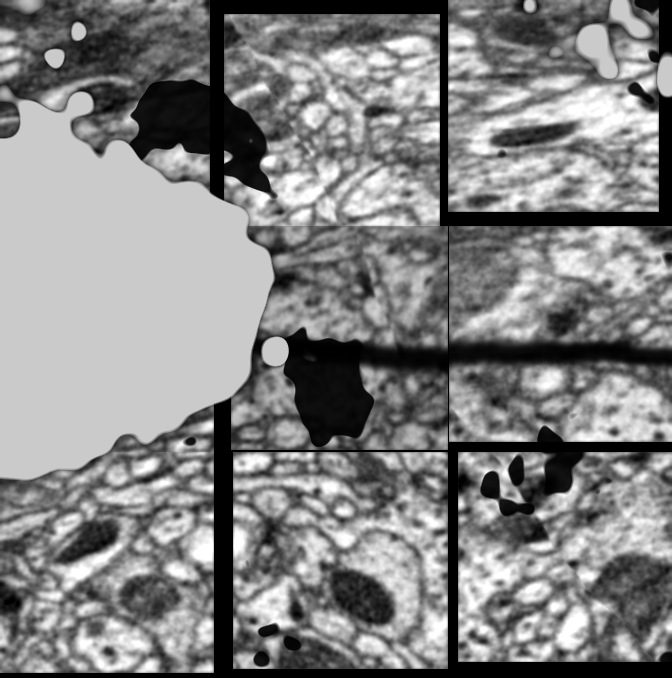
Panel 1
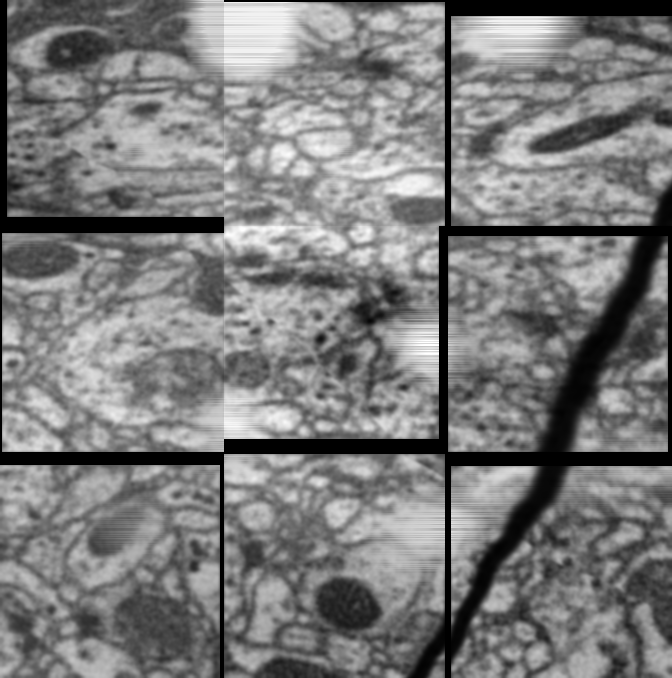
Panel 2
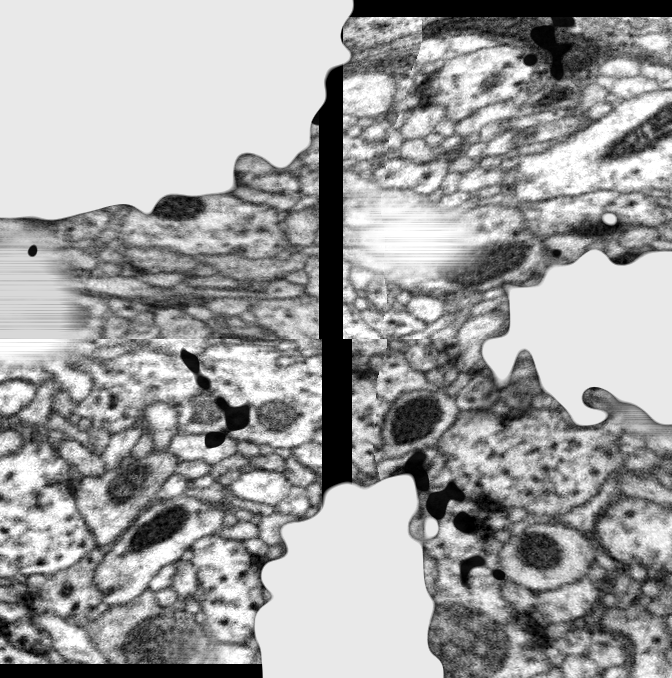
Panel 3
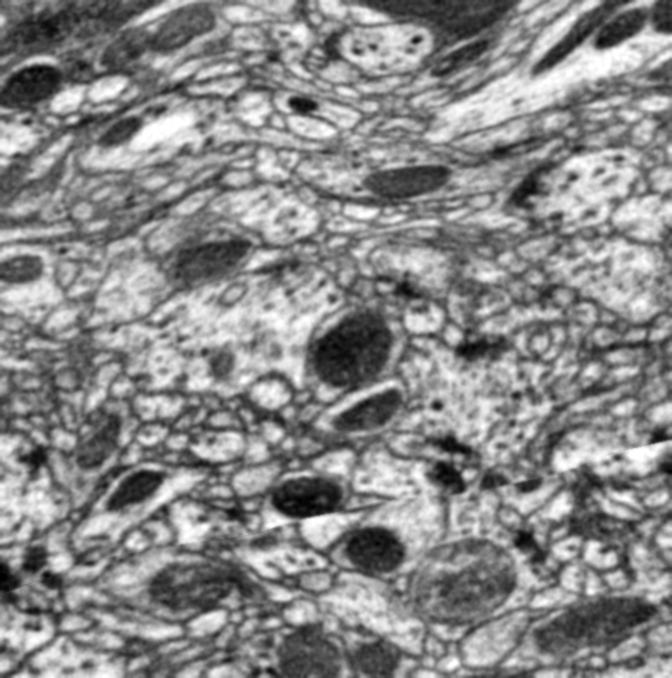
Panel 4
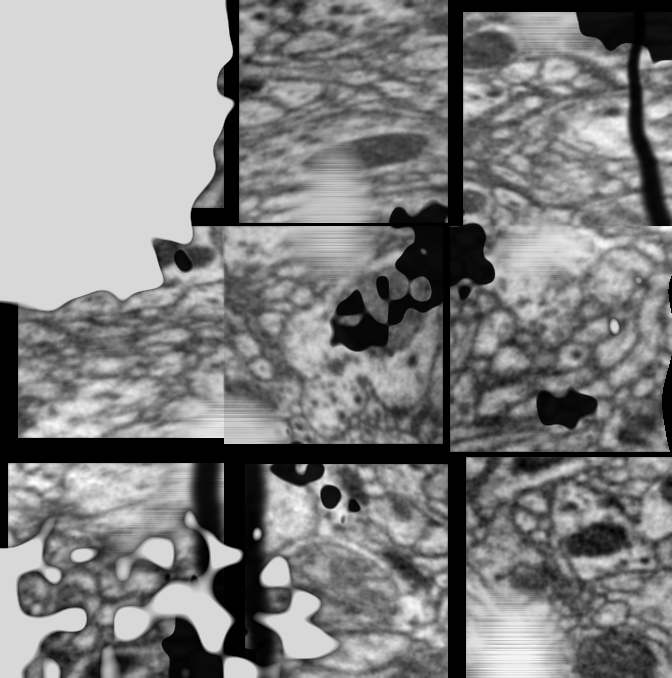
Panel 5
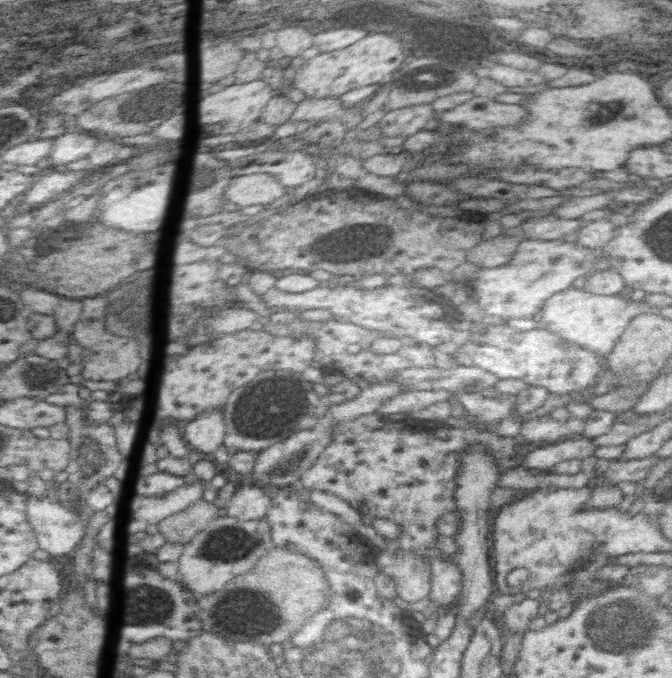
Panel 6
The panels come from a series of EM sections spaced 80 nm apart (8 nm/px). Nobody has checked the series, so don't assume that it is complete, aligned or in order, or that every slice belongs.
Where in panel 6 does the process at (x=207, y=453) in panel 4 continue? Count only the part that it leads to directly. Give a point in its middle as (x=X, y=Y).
(x=159, y=484)

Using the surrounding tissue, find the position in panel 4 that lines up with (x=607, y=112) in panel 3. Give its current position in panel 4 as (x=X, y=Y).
(x=518, y=48)

